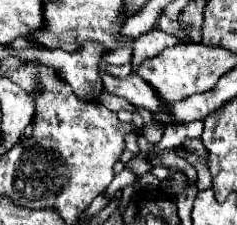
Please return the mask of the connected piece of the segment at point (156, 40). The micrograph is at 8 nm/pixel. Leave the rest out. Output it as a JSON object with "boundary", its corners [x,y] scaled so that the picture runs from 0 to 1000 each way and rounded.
{"boundary":[[[646,129],[629,147],[595,156],[557,187],[561,231],[620,253],[620,262],[662,249],[700,213],[730,209],[755,191],[730,164],[675,129]]]}

